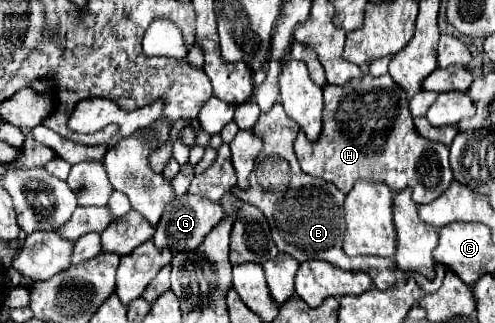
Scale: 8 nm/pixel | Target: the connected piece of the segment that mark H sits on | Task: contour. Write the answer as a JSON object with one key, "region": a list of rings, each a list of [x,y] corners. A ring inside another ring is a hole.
{"region":[[[365,75],[363,79],[349,81],[345,85],[325,85],[325,107],[323,107],[323,133],[317,141],[307,141],[305,133],[299,131],[295,139],[295,155],[299,159],[299,165],[305,173],[313,177],[327,179],[337,185],[343,193],[349,193],[357,179],[377,179],[389,185],[391,191],[401,191],[405,187],[411,187],[415,191],[415,203],[423,205],[433,199],[437,199],[453,181],[451,165],[449,165],[449,147],[437,141],[423,139],[415,125],[413,115],[409,111],[409,101],[405,91],[391,79],[391,75],[371,77]],[[355,89],[371,89],[365,95],[355,95]]]}

